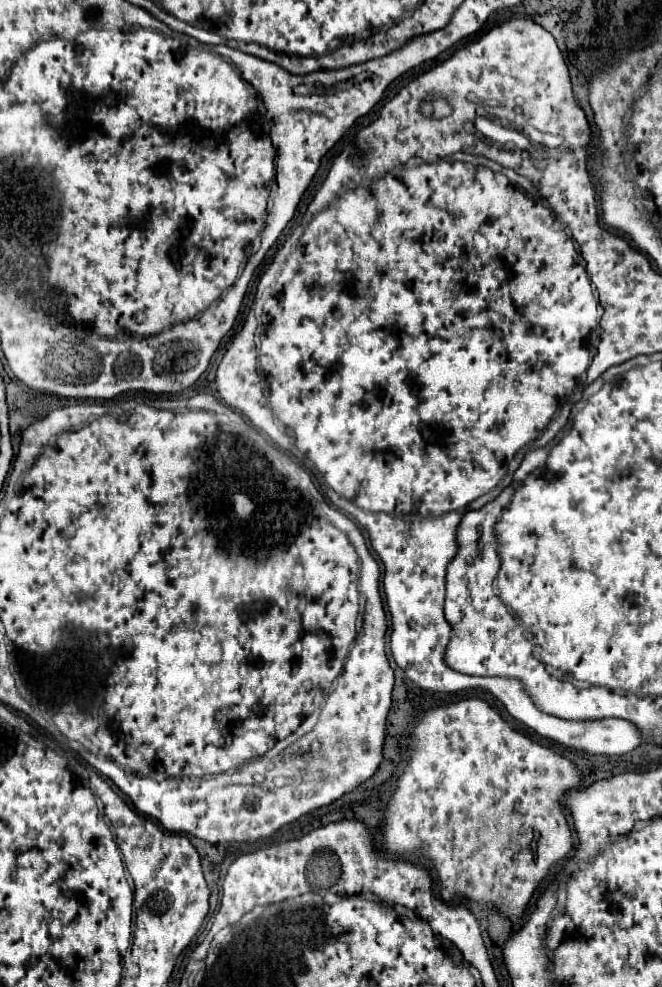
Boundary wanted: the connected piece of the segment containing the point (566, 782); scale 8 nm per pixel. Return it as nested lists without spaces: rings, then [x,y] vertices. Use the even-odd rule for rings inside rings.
[[[478,698],[426,710],[416,720],[408,738],[408,748],[410,762],[404,768],[404,774],[396,784],[396,792],[386,808],[388,836],[384,846],[396,854],[430,854],[444,900],[452,900],[456,896],[477,902],[486,900],[494,902],[510,920],[520,918],[534,894],[534,888],[538,888],[548,870],[572,848],[572,832],[566,826],[562,802],[570,788],[580,786],[582,774],[570,760],[564,760],[554,750],[512,730],[498,712]],[[536,828],[540,837],[537,859],[533,860],[530,843]]]

